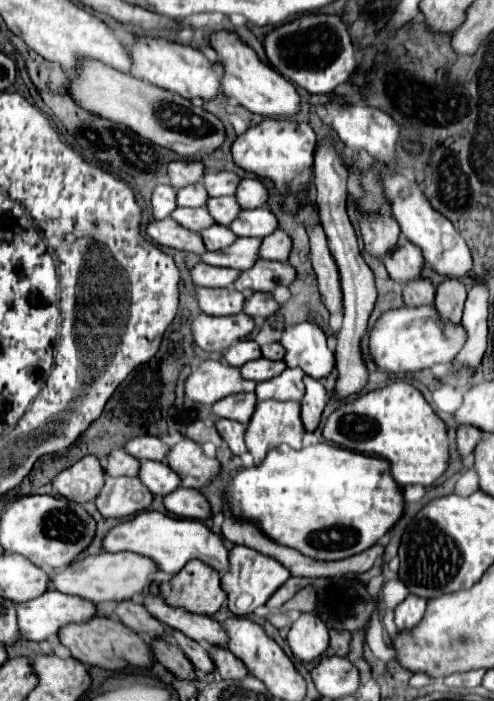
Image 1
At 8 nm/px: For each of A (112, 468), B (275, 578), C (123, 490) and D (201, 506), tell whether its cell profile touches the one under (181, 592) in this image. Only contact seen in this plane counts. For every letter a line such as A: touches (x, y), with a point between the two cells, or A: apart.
A: apart
B: touches (223, 589)
C: apart
D: apart

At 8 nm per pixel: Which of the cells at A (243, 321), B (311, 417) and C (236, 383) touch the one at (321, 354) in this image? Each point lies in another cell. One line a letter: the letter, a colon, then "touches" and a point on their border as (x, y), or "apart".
A: apart
B: touches (311, 376)
C: apart

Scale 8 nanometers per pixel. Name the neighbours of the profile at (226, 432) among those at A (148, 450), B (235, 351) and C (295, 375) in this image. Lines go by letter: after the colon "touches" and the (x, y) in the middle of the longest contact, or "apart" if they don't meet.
A: apart
B: apart
C: apart

